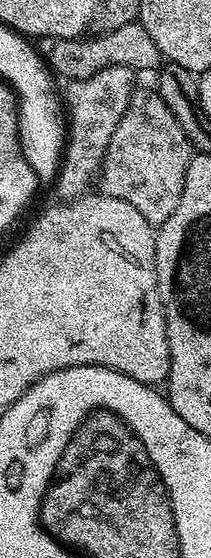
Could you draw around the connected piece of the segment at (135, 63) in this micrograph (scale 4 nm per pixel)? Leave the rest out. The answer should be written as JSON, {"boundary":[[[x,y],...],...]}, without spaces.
{"boundary":[[[139,23],[129,26],[121,26],[112,32],[102,32],[90,37],[92,40],[86,44],[86,39],[76,38],[74,40],[58,40],[52,36],[38,37],[37,47],[40,56],[47,61],[48,68],[56,77],[64,81],[83,80],[89,73],[96,72],[102,68],[112,68],[113,66],[125,66],[134,68],[136,73],[154,73],[160,67],[163,55],[161,50],[157,50],[157,42],[149,38],[149,30]]]}

